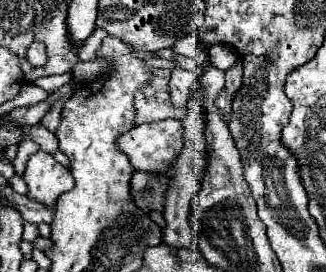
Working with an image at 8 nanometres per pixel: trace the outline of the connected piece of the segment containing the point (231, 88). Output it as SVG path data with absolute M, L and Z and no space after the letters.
M236 61L228 71L226 71L226 91L234 95L242 85L242 61Z

